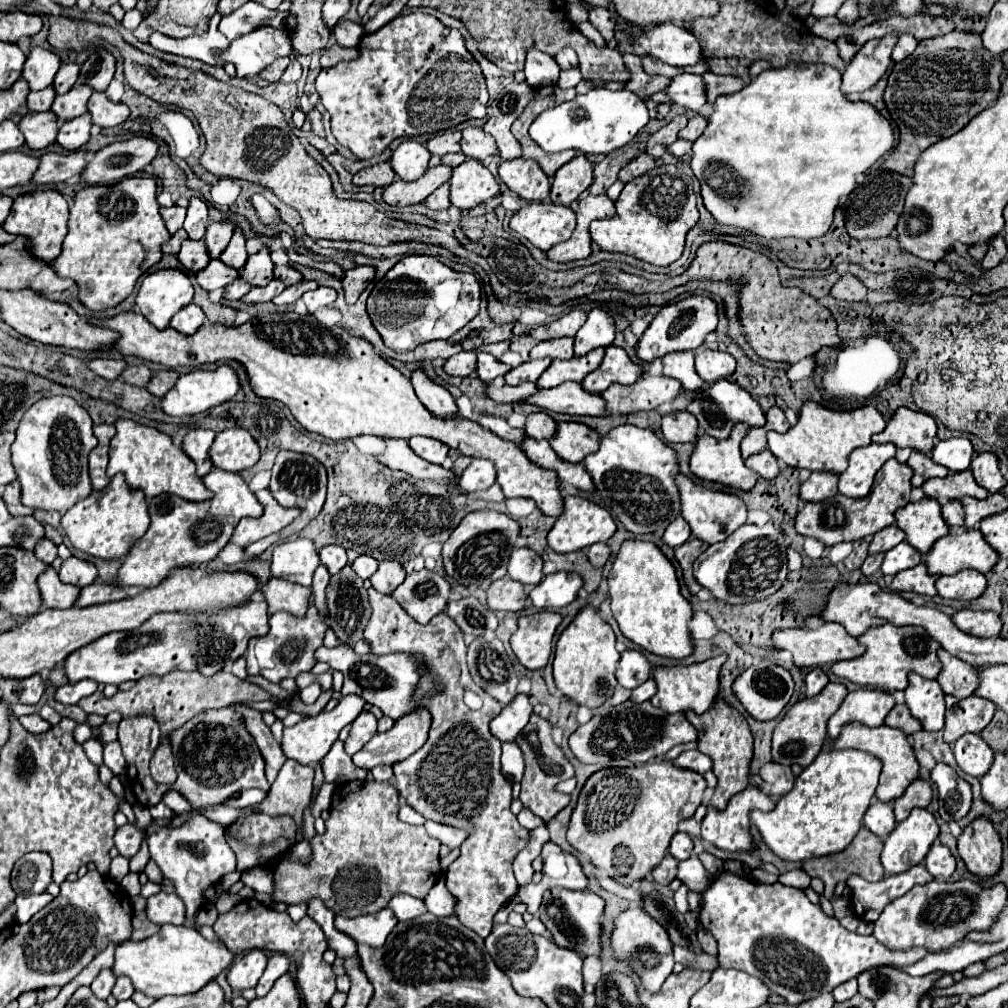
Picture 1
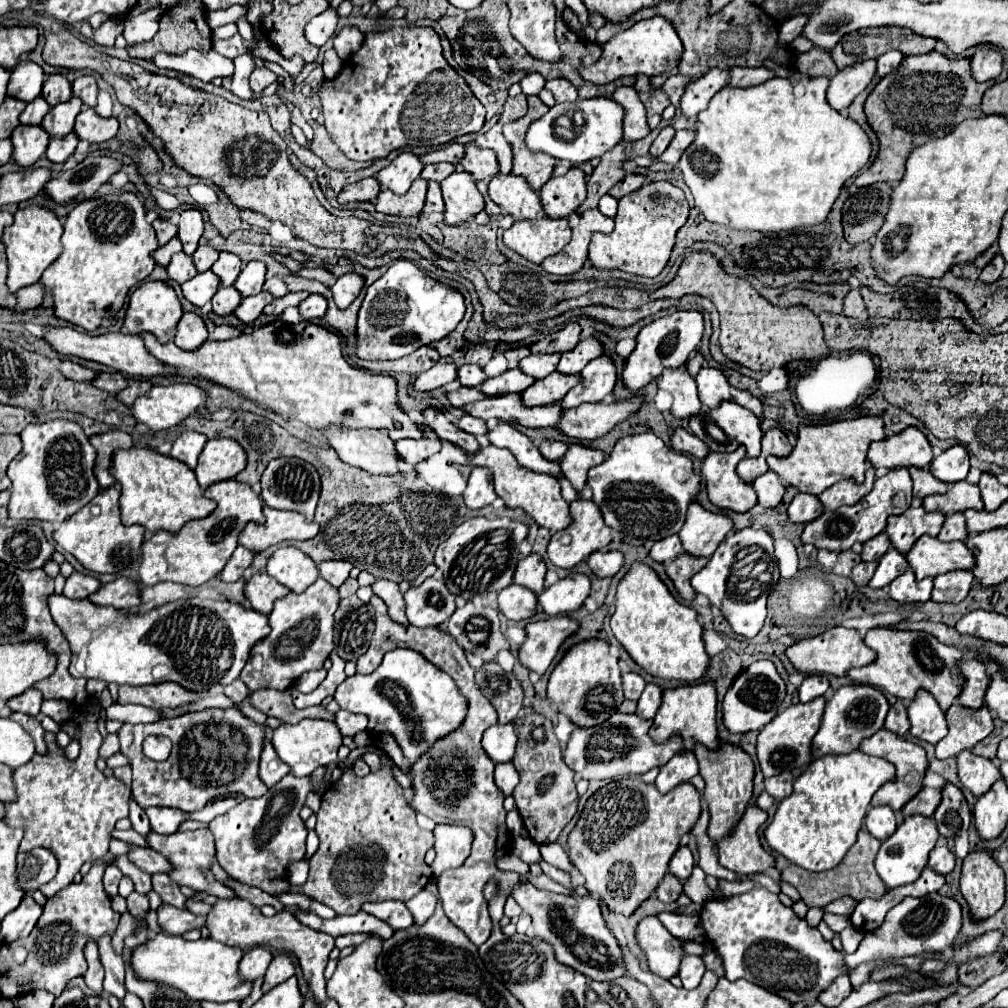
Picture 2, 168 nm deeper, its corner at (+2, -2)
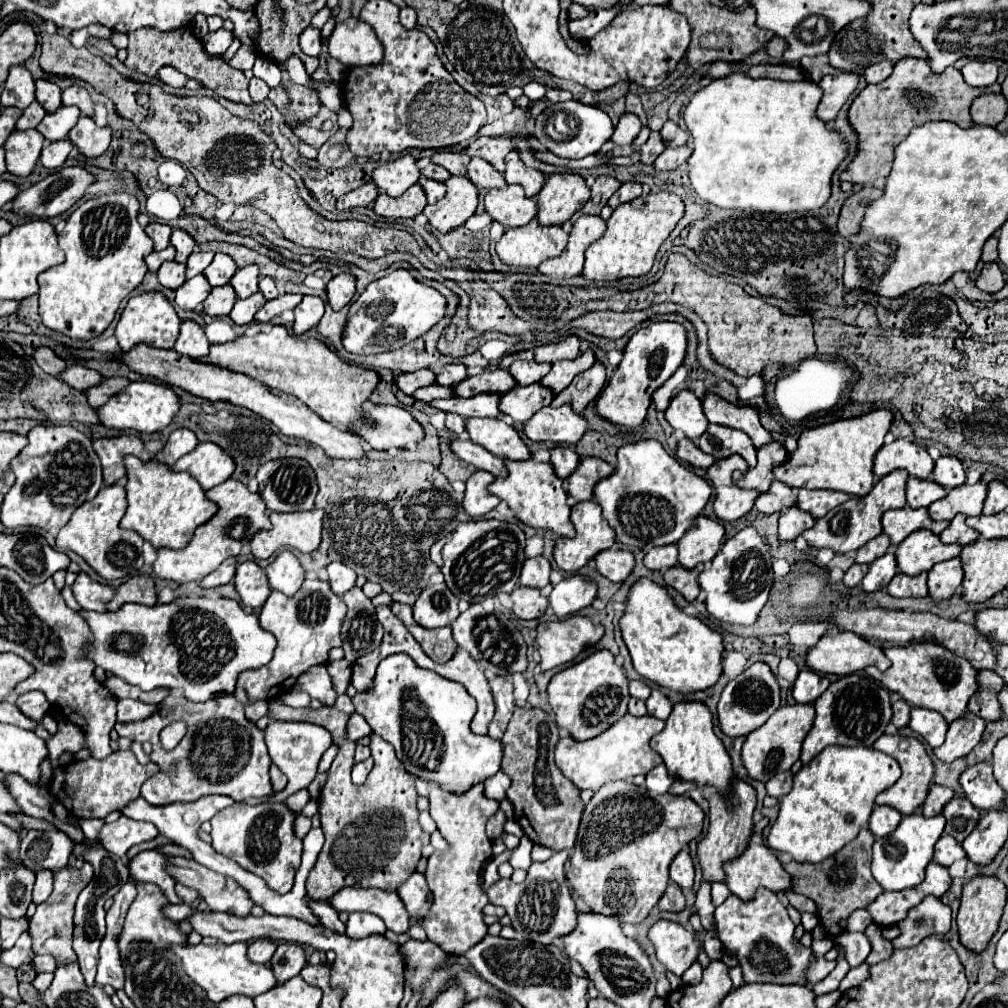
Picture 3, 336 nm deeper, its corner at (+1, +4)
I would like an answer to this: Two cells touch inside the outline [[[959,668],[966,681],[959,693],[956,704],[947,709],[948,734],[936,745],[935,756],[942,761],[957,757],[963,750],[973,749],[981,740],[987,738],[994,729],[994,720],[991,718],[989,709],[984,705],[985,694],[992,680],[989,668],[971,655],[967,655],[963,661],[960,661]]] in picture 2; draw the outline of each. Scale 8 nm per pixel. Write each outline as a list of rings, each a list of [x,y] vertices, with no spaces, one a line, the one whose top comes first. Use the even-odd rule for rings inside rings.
[[[967,655],[963,661],[960,661],[959,668],[966,681],[956,703],[972,708],[972,710],[982,708],[985,694],[992,680],[989,668],[971,655]]]
[[[959,703],[947,709],[946,722],[948,725],[948,734],[936,745],[935,756],[937,759],[943,761],[957,757],[963,750],[971,750],[981,740],[987,738],[994,729],[994,720],[991,718],[991,713],[989,712],[986,705],[977,710],[972,710],[972,708],[961,706]]]

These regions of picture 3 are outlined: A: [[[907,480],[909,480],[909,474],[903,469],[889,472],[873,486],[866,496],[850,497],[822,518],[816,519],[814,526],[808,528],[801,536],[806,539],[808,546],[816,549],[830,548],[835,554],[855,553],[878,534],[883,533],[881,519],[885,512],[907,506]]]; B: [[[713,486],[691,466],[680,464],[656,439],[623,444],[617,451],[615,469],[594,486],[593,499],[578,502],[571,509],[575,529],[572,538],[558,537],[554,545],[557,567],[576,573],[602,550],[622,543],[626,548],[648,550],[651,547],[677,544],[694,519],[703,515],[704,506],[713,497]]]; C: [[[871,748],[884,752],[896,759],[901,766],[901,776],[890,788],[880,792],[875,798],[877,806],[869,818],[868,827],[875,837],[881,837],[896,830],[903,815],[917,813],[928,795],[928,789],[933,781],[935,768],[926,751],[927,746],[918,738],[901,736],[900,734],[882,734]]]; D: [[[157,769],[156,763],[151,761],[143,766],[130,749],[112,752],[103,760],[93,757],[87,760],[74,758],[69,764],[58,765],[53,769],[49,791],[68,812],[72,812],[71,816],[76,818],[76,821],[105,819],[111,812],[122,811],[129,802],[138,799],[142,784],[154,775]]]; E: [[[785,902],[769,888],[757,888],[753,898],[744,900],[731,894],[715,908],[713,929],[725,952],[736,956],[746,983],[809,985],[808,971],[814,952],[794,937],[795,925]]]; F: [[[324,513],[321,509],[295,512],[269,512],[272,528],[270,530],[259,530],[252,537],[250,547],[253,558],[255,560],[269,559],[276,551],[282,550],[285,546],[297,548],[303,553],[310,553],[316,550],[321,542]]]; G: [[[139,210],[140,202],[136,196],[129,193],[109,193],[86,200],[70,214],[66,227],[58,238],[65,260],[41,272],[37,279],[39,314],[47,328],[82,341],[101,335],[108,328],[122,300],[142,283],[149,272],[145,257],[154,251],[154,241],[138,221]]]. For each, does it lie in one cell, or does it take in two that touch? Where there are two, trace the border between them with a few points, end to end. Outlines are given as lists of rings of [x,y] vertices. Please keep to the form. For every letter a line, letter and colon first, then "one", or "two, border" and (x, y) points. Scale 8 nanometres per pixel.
A: one
B: two, border (592, 499), (600, 506), (602, 516), (613, 531), (616, 543)
C: two, border (877, 805), (891, 805), (902, 815)
D: one
E: one
F: one
G: one

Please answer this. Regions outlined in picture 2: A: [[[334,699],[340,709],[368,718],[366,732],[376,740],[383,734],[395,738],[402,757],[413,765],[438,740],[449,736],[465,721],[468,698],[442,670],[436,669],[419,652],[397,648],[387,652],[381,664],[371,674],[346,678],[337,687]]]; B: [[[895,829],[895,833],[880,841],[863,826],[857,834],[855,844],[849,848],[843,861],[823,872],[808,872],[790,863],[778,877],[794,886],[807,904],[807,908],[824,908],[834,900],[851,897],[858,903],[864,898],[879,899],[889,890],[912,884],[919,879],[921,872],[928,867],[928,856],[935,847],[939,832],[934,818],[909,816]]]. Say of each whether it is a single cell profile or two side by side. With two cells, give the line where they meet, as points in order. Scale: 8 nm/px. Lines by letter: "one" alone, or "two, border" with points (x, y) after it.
A: one
B: two, border (881, 841), (874, 857), (873, 865), (876, 874), (887, 891)

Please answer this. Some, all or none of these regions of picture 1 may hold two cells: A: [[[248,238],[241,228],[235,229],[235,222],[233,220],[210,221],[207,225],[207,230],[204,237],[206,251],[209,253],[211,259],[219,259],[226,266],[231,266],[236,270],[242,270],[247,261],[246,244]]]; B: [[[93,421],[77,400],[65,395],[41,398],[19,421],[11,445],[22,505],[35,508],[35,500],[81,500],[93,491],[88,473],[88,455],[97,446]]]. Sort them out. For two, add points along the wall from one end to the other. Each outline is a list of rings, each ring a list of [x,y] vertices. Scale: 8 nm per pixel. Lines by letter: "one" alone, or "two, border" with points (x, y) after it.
A: two, border (236, 229), (227, 244), (218, 258)
B: one

